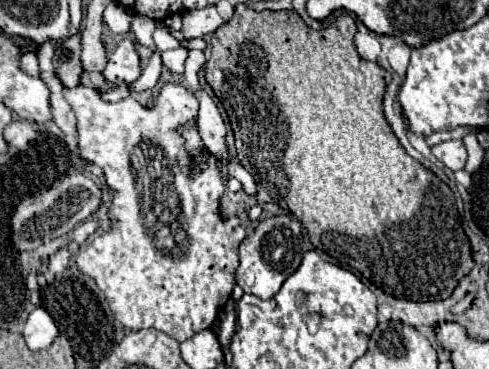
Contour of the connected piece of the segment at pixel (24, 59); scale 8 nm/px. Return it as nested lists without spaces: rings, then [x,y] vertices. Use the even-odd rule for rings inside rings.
[[[25,52],[19,60],[19,68],[29,76],[39,76],[39,60],[35,52]]]

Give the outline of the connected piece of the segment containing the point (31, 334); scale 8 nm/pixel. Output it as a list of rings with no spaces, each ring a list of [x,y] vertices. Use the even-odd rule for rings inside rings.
[[[37,306],[27,316],[23,338],[25,338],[25,344],[31,350],[45,350],[45,348],[49,348],[53,344],[53,340],[57,338],[57,334],[59,334],[57,324],[55,324],[55,320],[49,316],[49,312],[45,308]]]

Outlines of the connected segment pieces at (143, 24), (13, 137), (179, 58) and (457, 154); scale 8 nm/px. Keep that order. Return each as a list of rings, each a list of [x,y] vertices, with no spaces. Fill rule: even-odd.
[[[133,16],[131,30],[133,30],[133,34],[135,34],[135,38],[137,38],[137,42],[141,46],[147,46],[151,50],[157,50],[155,48],[155,42],[151,38],[151,34],[153,34],[153,20],[151,18],[147,18],[147,16]]]
[[[13,120],[11,124],[5,126],[3,136],[9,146],[13,144],[17,146],[17,150],[27,150],[27,144],[31,144],[37,138],[37,130],[27,120]]]
[[[167,50],[167,52],[161,52],[163,66],[169,68],[171,72],[175,72],[175,74],[183,72],[185,58],[187,58],[187,50]]]
[[[449,140],[443,144],[437,144],[431,148],[435,158],[439,158],[447,168],[451,170],[461,170],[467,162],[467,152],[461,140]]]

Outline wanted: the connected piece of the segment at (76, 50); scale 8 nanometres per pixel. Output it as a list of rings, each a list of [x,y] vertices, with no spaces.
[[[81,32],[69,36],[65,42],[61,42],[55,48],[55,56],[53,56],[53,66],[55,72],[63,78],[63,84],[73,88],[79,84],[79,76],[81,76]]]

